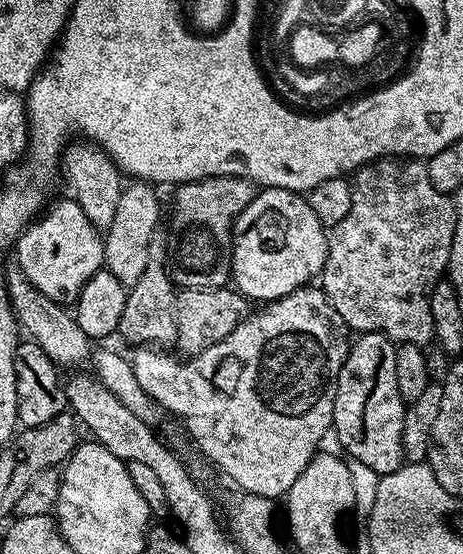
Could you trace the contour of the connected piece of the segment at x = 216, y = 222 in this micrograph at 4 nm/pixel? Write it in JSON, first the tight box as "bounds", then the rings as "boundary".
{"bounds":[172,175,257,289],"boundary":[[[215,175],[209,179],[196,179],[192,183],[181,183],[175,188],[176,196],[172,199],[172,211],[176,216],[172,219],[172,227],[176,230],[176,235],[180,240],[176,243],[176,271],[174,267],[174,279],[181,288],[195,289],[198,287],[222,287],[229,282],[232,273],[232,226],[236,223],[236,218],[242,213],[242,209],[246,209],[246,205],[250,205],[250,201],[254,201],[257,190],[257,184],[251,183],[249,179],[226,177],[225,175]]]}

